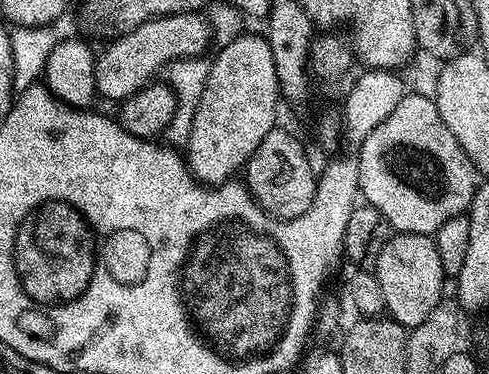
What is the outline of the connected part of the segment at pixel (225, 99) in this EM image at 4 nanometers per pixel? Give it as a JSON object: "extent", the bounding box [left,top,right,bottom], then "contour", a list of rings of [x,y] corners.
{"extent":[184,31,280,187],"contour":[[[243,31],[217,51],[210,61],[204,95],[200,95],[200,103],[189,118],[190,134],[184,148],[190,172],[203,185],[211,187],[223,185],[245,166],[264,135],[275,129],[280,102],[272,47],[268,47],[261,32]]]}

